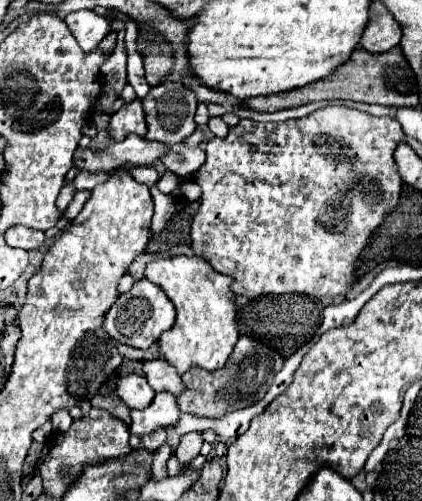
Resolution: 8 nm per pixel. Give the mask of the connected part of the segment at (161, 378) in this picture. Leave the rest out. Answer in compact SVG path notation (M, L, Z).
M163 359L145 361L143 371L145 371L145 377L147 377L149 385L155 391L169 391L175 397L185 391L185 385L183 385L179 373L171 365L167 365L167 361L163 361Z

